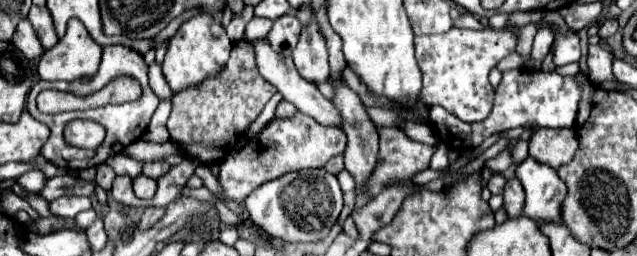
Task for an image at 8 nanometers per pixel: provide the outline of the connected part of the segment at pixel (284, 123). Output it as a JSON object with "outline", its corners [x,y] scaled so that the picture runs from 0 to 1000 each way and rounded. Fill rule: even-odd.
{"outline":[[[465,445],[458,461],[430,461],[421,477],[367,617],[355,609],[345,633],[345,719],[361,781],[380,789],[399,734],[430,695],[440,695],[462,664],[505,656],[521,609],[537,602],[543,578],[543,523],[534,500],[502,492],[493,461],[480,445]],[[402,547],[402,555],[399,555]]]}

